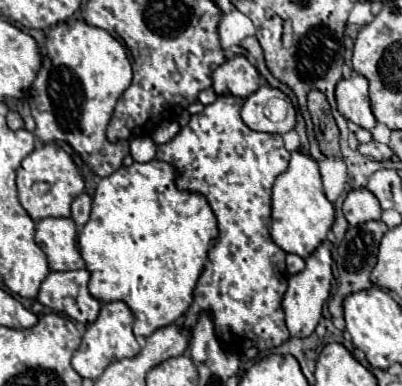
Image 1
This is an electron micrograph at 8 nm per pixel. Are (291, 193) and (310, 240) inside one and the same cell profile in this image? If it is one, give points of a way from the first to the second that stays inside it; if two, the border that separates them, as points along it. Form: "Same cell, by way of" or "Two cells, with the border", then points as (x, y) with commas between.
Same cell, by way of (299, 216)

